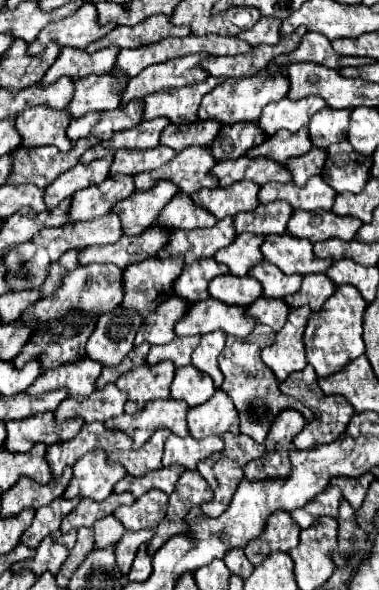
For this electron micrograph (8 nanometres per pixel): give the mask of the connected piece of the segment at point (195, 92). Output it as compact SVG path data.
M209 76L205 82L183 86L181 90L161 90L161 94L149 94L149 98L145 98L143 120L167 116L173 124L195 122L201 98L221 82L223 78Z

